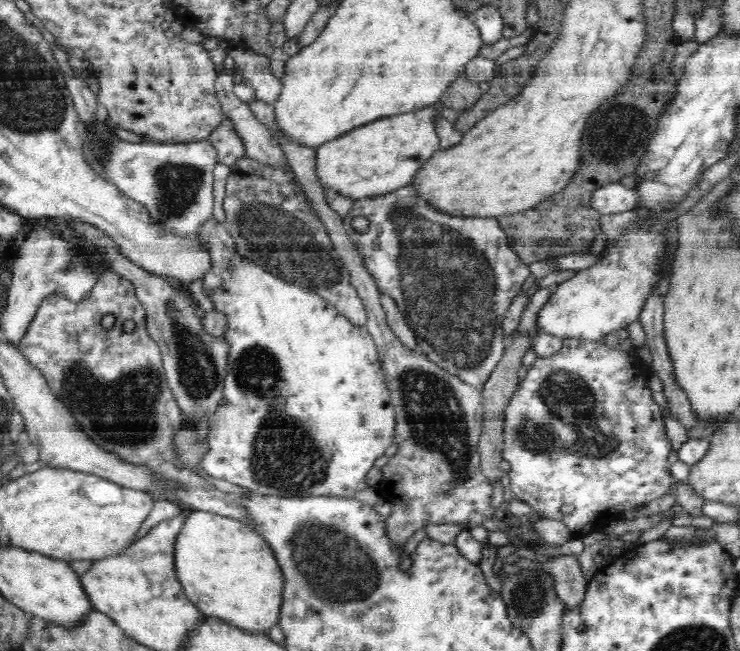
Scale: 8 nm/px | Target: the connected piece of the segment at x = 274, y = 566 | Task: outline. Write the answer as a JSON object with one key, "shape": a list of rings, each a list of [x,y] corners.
{"shape":[[[195,509],[187,513],[173,555],[178,581],[202,616],[214,616],[262,635],[268,635],[269,629],[279,624],[285,584],[283,572],[271,544],[250,525],[220,513]]]}

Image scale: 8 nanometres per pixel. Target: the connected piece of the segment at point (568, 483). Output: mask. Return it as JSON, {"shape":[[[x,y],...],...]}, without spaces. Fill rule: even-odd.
{"shape":[[[616,329],[614,332],[608,333],[598,340],[566,337],[563,339],[562,348],[558,352],[555,352],[552,356],[548,356],[548,358],[537,357],[531,368],[527,370],[526,378],[516,388],[516,392],[512,394],[512,398],[510,398],[510,402],[508,402],[506,410],[504,410],[502,454],[503,459],[507,460],[511,465],[510,471],[507,473],[512,498],[516,496],[516,498],[526,502],[542,517],[562,521],[571,530],[573,536],[583,537],[591,532],[602,531],[607,524],[615,520],[622,513],[622,510],[630,510],[630,508],[648,504],[648,502],[653,502],[659,499],[660,496],[664,496],[669,492],[670,486],[675,481],[672,473],[666,474],[666,472],[670,472],[668,470],[671,467],[670,463],[668,463],[668,454],[670,454],[672,446],[670,446],[670,439],[666,436],[666,429],[664,427],[665,411],[654,401],[652,391],[649,386],[646,386],[648,382],[646,380],[636,380],[638,372],[642,372],[640,367],[644,365],[643,362],[641,364],[630,364],[630,354],[626,354],[626,352],[632,352],[632,362],[638,362],[634,358],[634,344],[630,340],[628,330]],[[566,504],[574,506],[574,510],[570,514],[563,514],[560,511],[562,510],[562,506],[566,506]]]}

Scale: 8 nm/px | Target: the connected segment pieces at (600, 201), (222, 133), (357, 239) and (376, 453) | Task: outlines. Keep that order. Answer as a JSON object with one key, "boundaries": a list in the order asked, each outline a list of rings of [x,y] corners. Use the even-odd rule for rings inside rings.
{"boundaries":[[[[619,182],[597,188],[591,196],[591,207],[600,215],[610,215],[631,210],[636,192]]],[[[226,115],[221,126],[211,133],[208,142],[216,147],[217,157],[222,165],[231,167],[240,159],[240,156],[245,156],[244,143],[234,132],[232,123],[228,121]]],[[[412,184],[404,185],[402,188],[385,193],[384,195],[362,197],[361,199],[354,200],[351,209],[342,219],[346,235],[348,235],[349,240],[356,247],[365,270],[375,280],[377,290],[383,292],[384,295],[390,296],[395,301],[400,312],[409,323],[409,326],[415,332],[416,339],[418,339],[418,348],[416,350],[426,355],[432,362],[440,366],[440,368],[467,382],[467,384],[476,388],[483,386],[488,381],[488,378],[490,378],[491,372],[496,368],[498,362],[500,362],[506,348],[506,344],[504,344],[506,334],[502,330],[502,319],[507,314],[508,306],[512,304],[512,300],[516,298],[516,294],[520,292],[522,285],[526,282],[526,278],[531,273],[529,265],[525,265],[519,259],[519,256],[516,256],[516,253],[510,249],[506,234],[500,226],[499,219],[497,217],[466,218],[466,216],[448,215],[444,214],[444,212],[438,212],[434,206],[428,206],[427,200],[424,199],[424,196],[420,196],[419,192],[416,191],[416,187]],[[357,216],[364,216],[370,221],[368,230],[358,235],[354,232],[354,228],[350,226],[351,220]]],[[[239,254],[238,260],[227,265],[225,274],[221,276],[222,286],[210,294],[214,310],[226,314],[226,332],[223,338],[231,346],[228,354],[228,370],[224,384],[223,396],[215,413],[209,420],[207,434],[208,452],[200,460],[200,469],[214,477],[228,480],[253,494],[264,496],[343,496],[344,499],[354,498],[354,492],[366,490],[366,474],[372,470],[378,460],[395,439],[395,408],[391,403],[387,380],[382,370],[377,346],[364,325],[352,324],[343,317],[329,302],[315,292],[302,289],[292,282],[282,280],[271,272],[254,264],[250,259]]]]}

